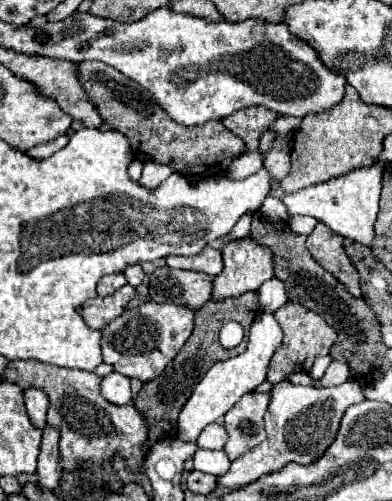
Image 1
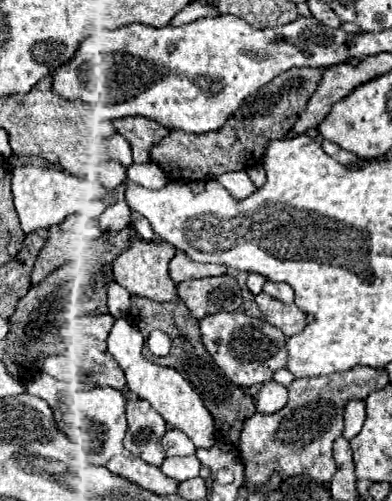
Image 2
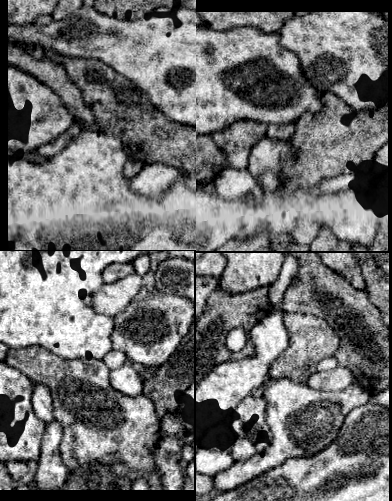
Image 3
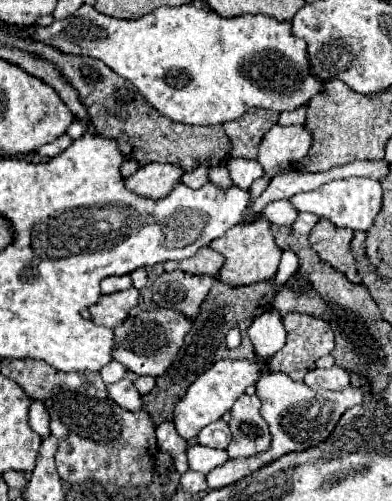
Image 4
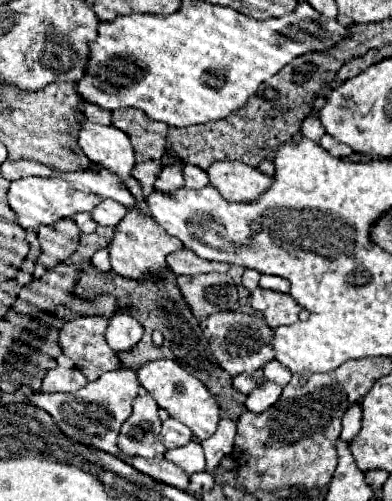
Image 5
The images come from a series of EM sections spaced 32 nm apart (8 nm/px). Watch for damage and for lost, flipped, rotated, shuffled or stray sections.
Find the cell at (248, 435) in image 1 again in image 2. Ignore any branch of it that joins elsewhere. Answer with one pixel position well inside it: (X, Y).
(144, 427)

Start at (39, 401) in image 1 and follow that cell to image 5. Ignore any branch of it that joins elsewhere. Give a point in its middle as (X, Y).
(350, 426)

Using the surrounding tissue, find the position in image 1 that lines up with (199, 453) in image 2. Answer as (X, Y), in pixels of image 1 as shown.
(191, 446)

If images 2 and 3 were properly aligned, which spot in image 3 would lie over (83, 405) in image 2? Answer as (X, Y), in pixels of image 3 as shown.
(306, 400)

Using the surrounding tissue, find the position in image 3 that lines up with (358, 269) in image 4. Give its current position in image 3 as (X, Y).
(361, 271)

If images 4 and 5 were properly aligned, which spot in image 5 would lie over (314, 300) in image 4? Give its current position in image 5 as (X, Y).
(77, 300)

